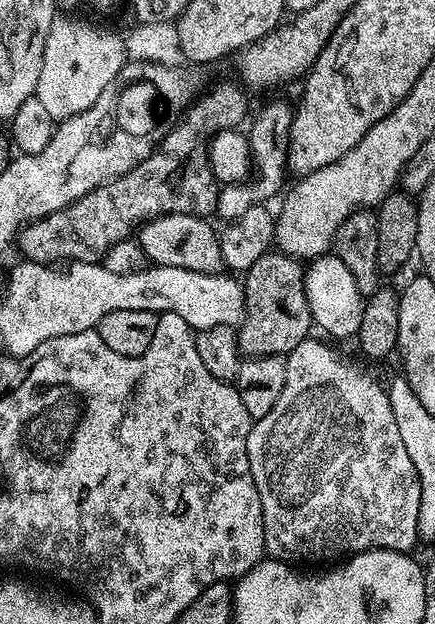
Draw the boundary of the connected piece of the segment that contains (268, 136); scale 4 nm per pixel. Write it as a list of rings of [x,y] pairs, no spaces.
[[[276,102],[268,106],[256,119],[251,119],[252,127],[247,127],[248,143],[252,153],[252,164],[254,173],[249,181],[241,184],[229,182],[219,187],[216,195],[215,213],[221,214],[224,220],[231,220],[242,216],[250,208],[267,203],[267,198],[272,198],[280,189],[283,191],[284,174],[288,170],[288,137],[292,131],[292,120],[294,117],[293,107],[284,102]]]

